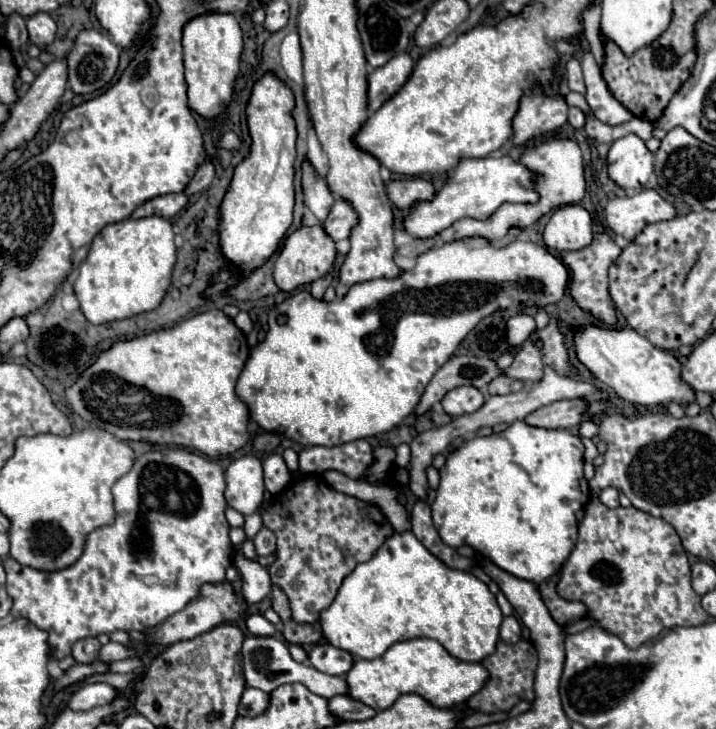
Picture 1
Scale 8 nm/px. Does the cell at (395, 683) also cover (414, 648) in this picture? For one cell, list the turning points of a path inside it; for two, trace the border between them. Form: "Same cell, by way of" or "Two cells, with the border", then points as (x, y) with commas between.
Same cell, by way of (400, 677), (404, 655)

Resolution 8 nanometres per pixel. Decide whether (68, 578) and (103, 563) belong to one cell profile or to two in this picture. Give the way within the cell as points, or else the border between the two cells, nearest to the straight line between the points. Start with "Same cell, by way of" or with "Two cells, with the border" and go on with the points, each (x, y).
Same cell, by way of (83, 562)

